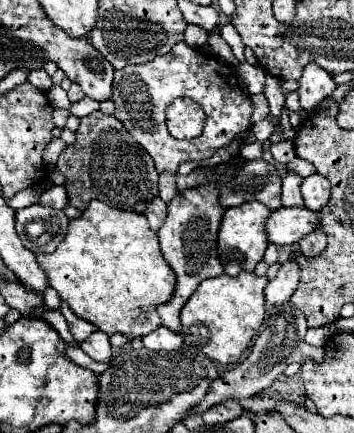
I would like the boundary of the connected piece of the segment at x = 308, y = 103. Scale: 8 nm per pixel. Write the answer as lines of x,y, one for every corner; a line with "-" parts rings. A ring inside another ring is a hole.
311,63
303,69
303,75
299,79
299,101
303,109
313,109
315,105
319,105
327,95
331,95
335,91
335,81
333,77
319,65

